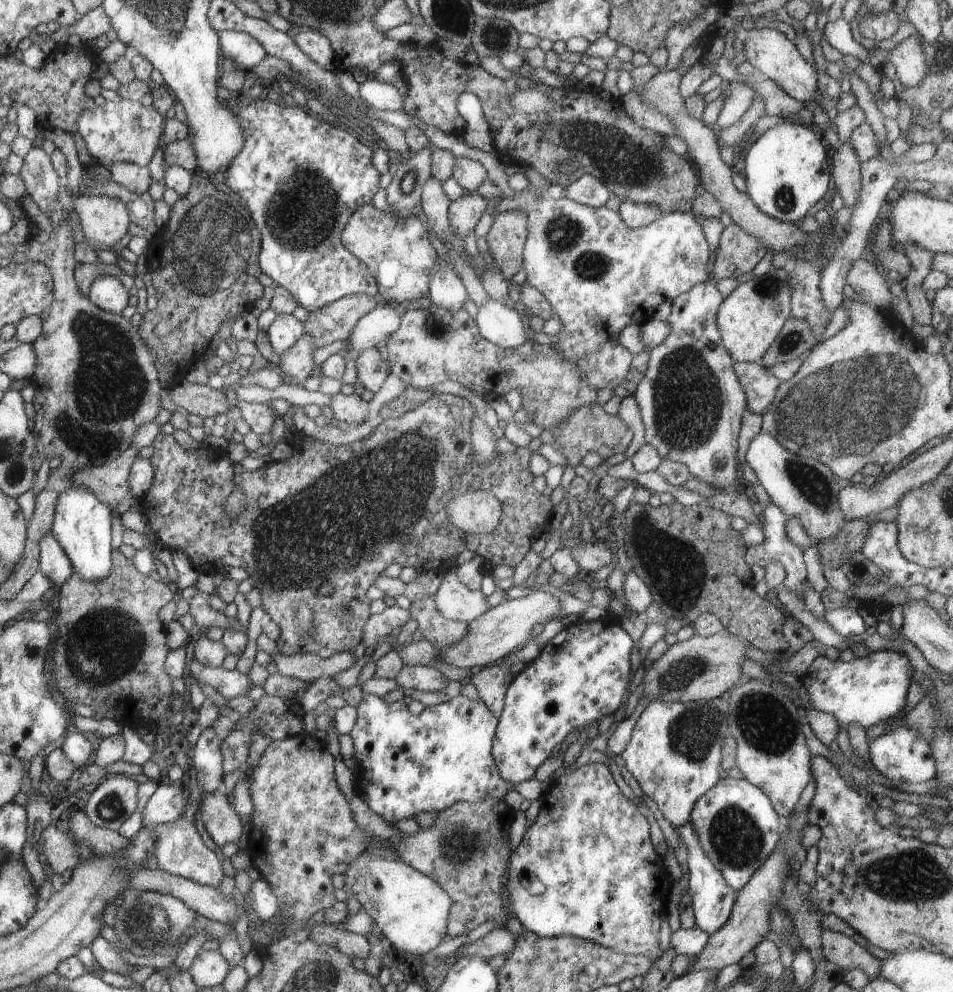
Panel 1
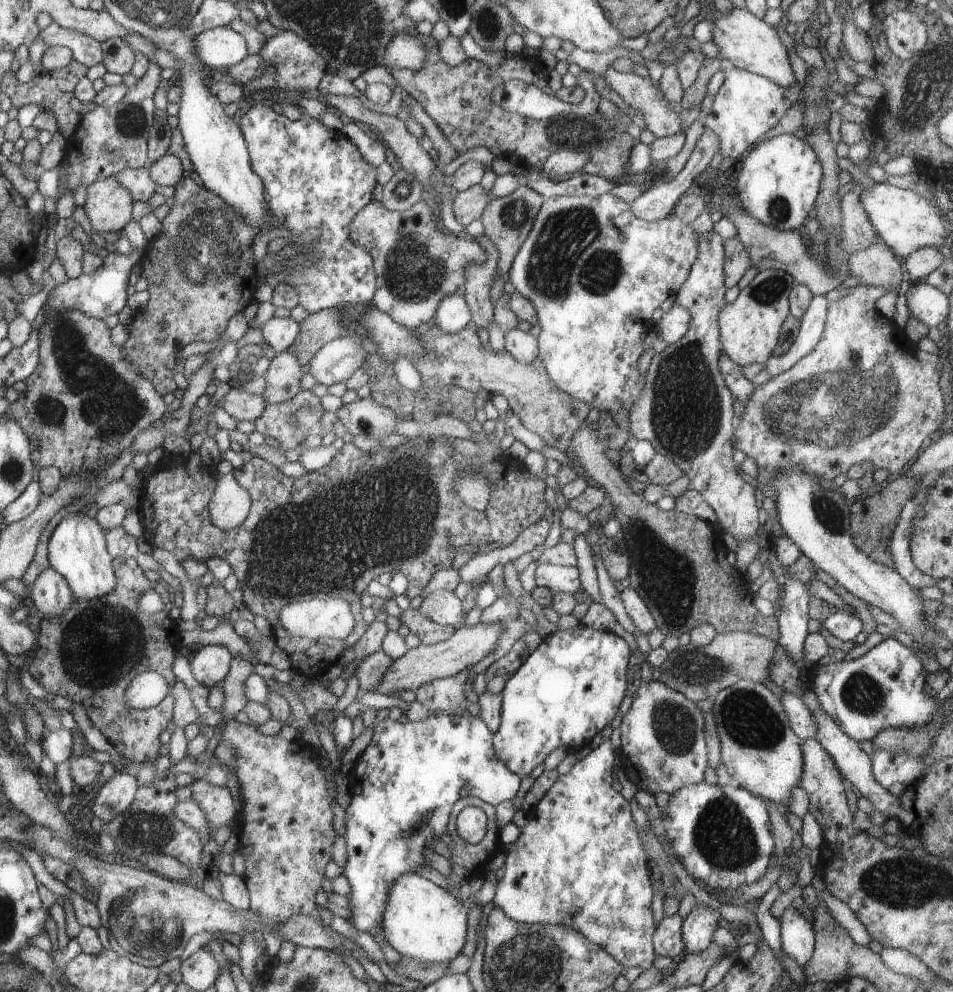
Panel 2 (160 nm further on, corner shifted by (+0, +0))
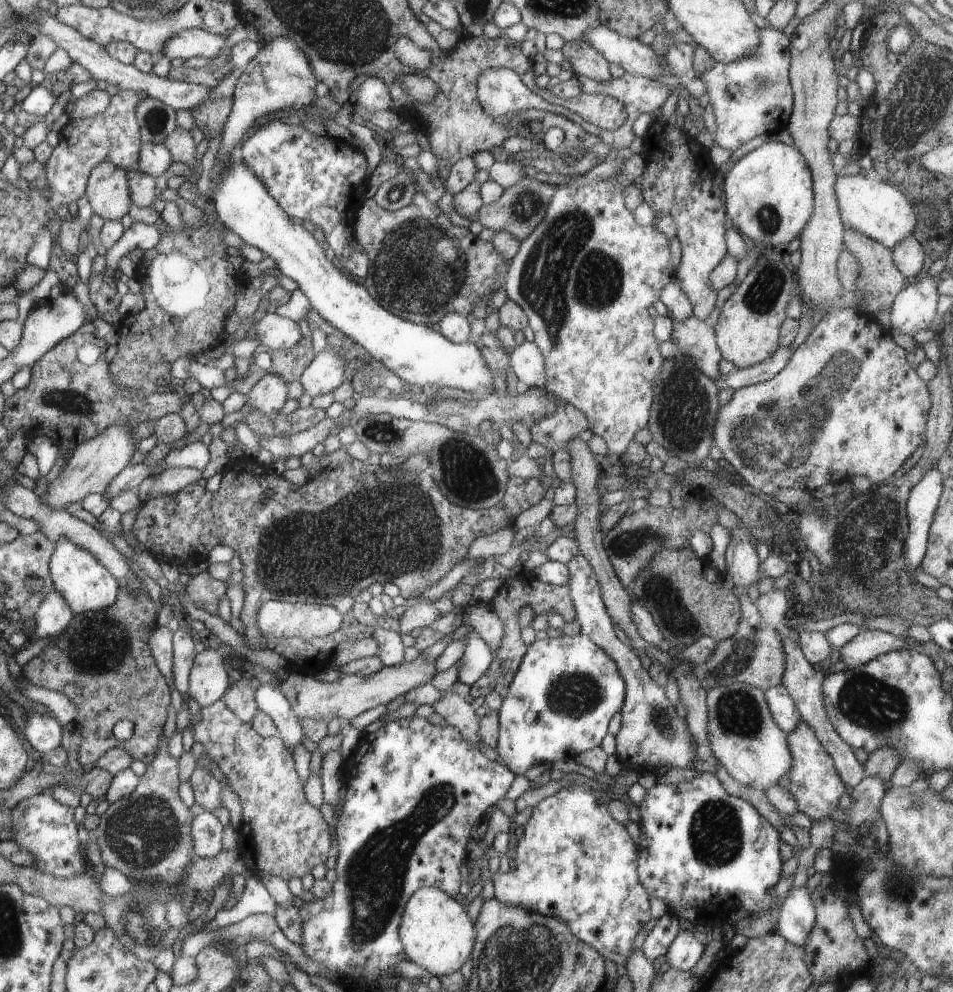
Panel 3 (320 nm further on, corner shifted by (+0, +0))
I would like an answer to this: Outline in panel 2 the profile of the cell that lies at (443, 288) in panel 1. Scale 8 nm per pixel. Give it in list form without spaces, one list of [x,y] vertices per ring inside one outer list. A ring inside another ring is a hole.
[[[456,293],[445,296],[438,305],[433,323],[448,334],[456,334],[466,328],[471,320],[471,312],[464,296]]]

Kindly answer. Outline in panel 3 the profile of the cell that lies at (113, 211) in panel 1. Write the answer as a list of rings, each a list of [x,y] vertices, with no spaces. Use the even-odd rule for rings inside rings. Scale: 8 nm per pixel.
[[[104,161],[88,177],[85,194],[93,212],[105,221],[119,221],[135,205],[128,172],[112,161]]]

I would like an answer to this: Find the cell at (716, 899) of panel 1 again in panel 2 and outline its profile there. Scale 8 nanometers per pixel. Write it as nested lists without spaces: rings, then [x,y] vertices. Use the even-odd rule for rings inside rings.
[[[696,904],[682,925],[682,938],[685,946],[683,955],[697,955],[711,945],[712,935],[719,928],[720,913]]]

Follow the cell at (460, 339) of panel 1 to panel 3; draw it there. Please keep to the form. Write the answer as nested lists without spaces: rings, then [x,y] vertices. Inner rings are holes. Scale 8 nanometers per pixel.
[[[562,402],[559,408],[530,428],[532,441],[543,444],[549,453],[560,448],[574,437],[585,437],[590,434],[587,416],[577,408]]]

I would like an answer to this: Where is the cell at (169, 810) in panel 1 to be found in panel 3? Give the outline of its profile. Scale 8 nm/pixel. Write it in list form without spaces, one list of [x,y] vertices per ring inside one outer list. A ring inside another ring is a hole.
[[[204,811],[194,819],[193,837],[199,857],[213,857],[222,850],[224,826],[213,812]]]

